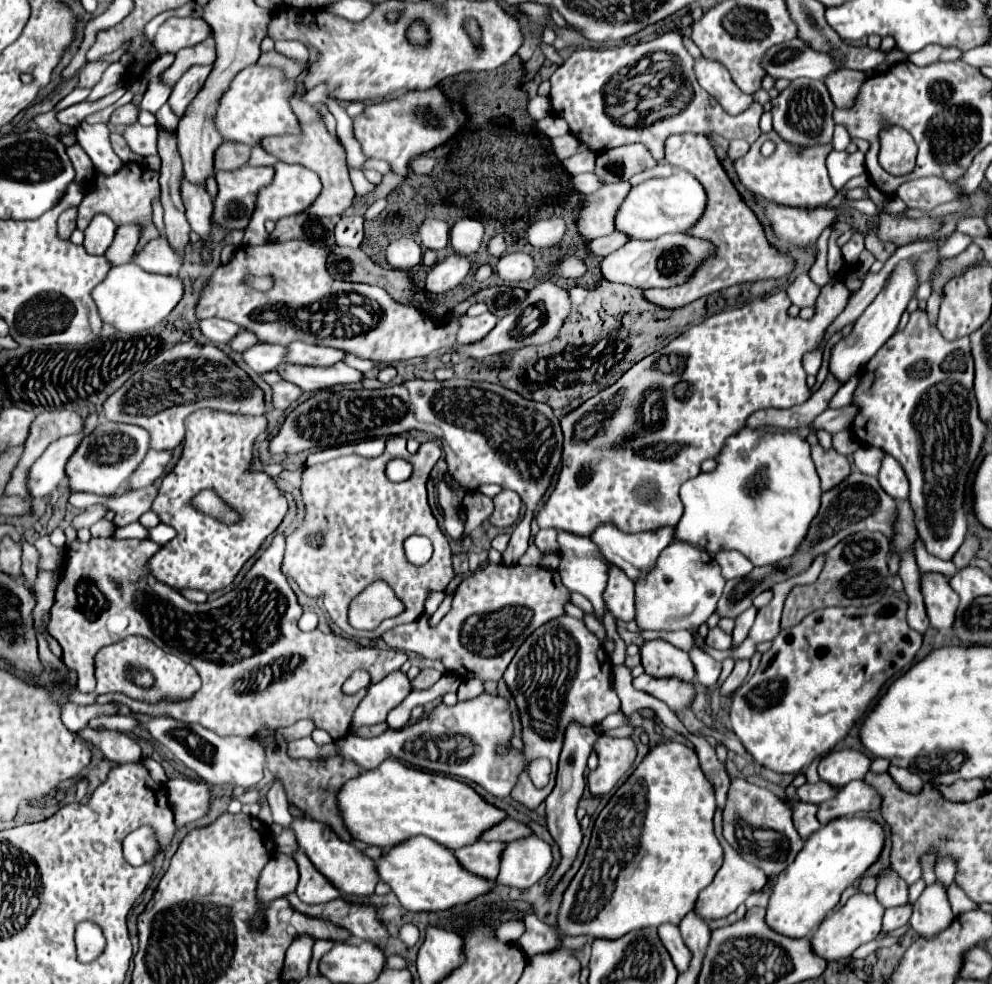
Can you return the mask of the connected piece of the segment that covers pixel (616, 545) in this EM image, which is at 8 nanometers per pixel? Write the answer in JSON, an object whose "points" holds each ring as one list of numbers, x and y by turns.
{"points":[[607,523,607,525,597,525,595,531,591,533,591,541,595,541,595,545,599,545,599,551,615,565,619,565,629,579,639,579,647,569,651,569,659,557,659,553,671,543,671,529,675,527,669,527,665,525,663,529,653,529,653,531,643,531,643,533,637,533,637,535,627,535,623,533,621,529,615,529,615,525]]}

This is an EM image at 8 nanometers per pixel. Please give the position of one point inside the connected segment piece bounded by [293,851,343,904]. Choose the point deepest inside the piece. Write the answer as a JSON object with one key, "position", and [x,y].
{"position":[313,888]}

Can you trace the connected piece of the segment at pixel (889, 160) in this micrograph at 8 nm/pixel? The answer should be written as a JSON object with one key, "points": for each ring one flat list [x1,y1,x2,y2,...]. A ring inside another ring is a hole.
{"points":[[891,127,881,133,879,163,887,173,891,175,911,173,911,169,915,167,915,155,917,155,917,145,905,129]]}

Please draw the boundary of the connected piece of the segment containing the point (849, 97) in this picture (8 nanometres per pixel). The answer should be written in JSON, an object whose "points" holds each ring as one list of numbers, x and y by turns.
{"points":[[837,69,835,73,831,73,831,75,827,75,823,79,823,83,827,85,827,89,829,89,831,97,833,97,833,103,837,107,853,105,853,101,857,97,857,89,861,87,863,81,865,81,863,73,851,71,851,69]]}

